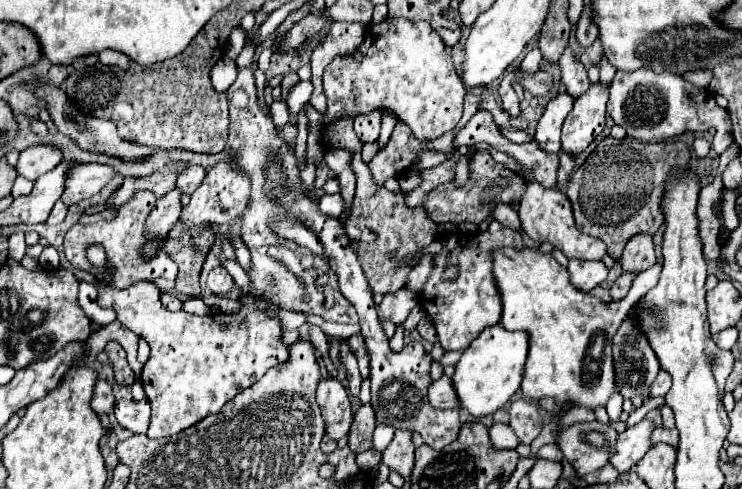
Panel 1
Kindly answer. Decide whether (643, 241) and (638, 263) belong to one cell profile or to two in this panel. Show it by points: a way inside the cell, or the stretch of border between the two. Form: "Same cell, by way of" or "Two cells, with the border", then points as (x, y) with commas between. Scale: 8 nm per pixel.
Same cell, by way of (639, 257)

